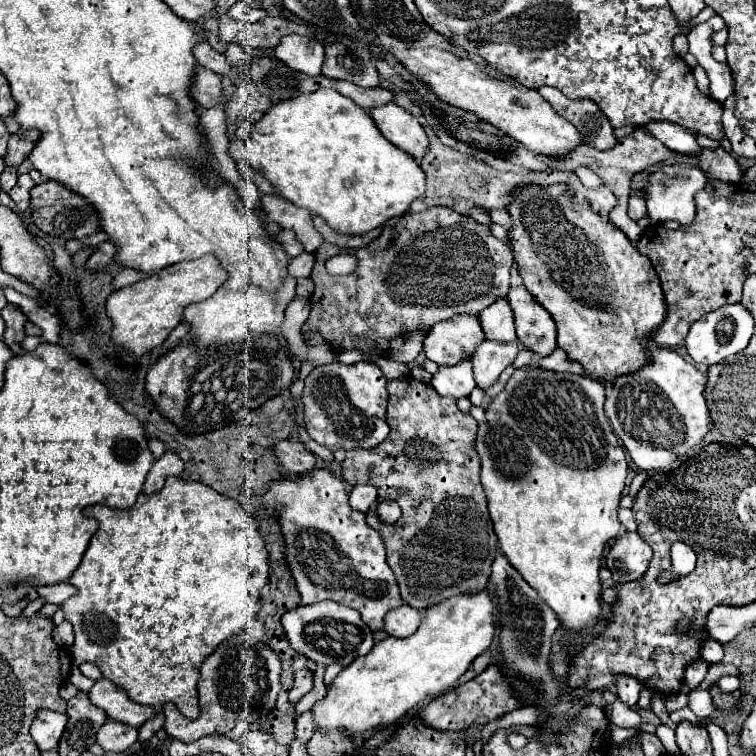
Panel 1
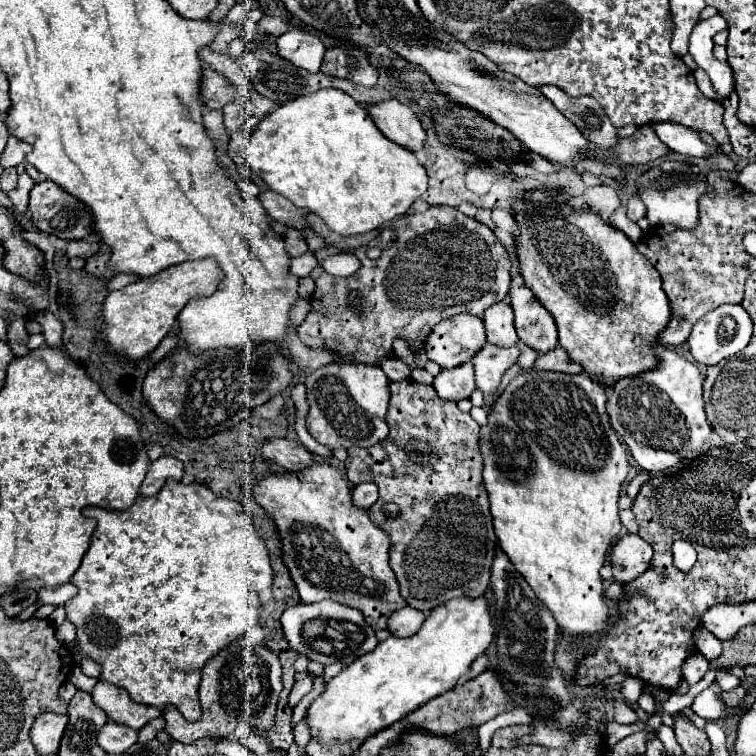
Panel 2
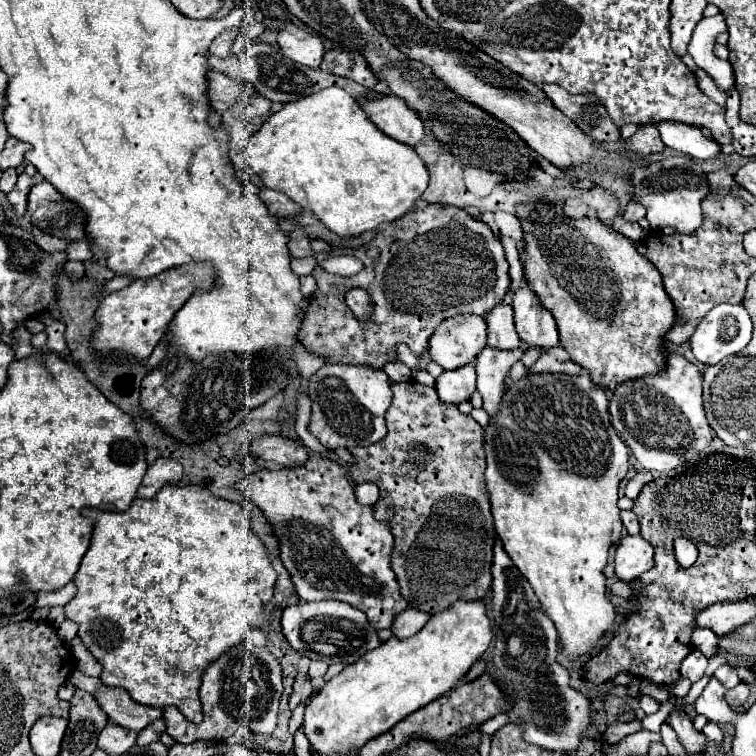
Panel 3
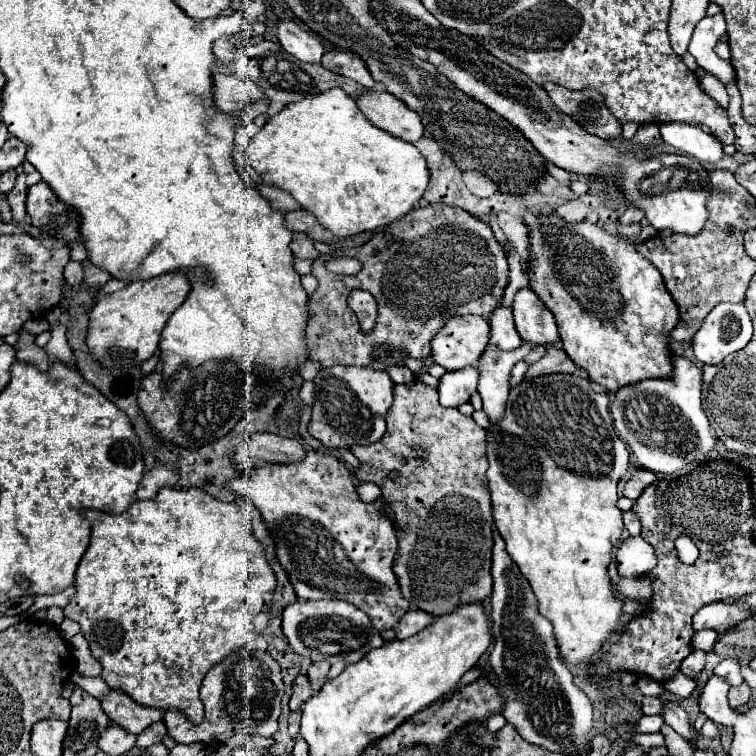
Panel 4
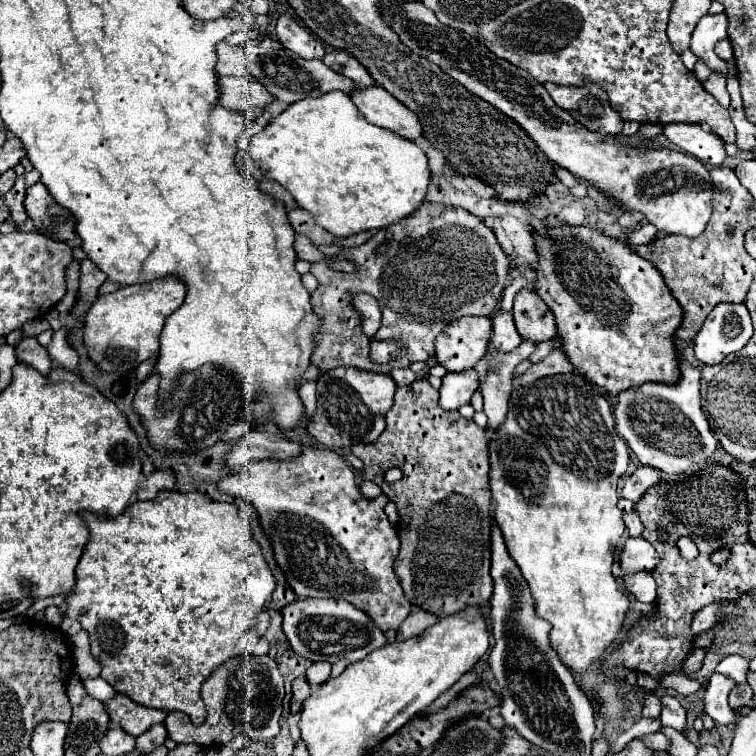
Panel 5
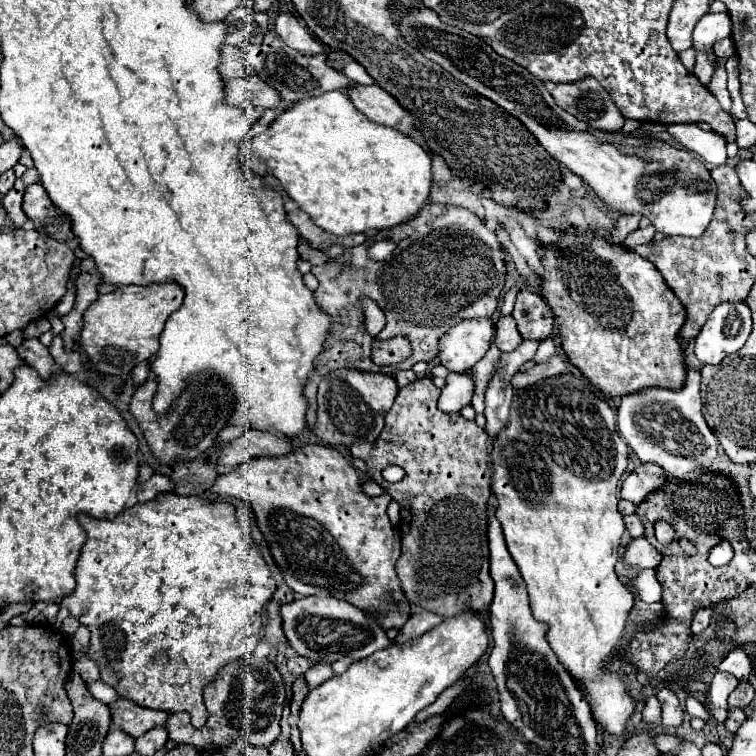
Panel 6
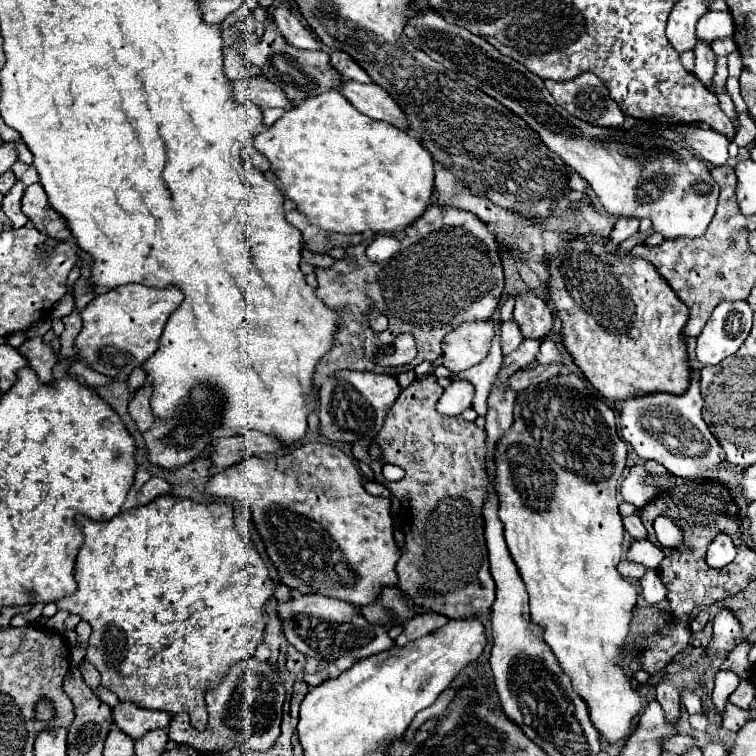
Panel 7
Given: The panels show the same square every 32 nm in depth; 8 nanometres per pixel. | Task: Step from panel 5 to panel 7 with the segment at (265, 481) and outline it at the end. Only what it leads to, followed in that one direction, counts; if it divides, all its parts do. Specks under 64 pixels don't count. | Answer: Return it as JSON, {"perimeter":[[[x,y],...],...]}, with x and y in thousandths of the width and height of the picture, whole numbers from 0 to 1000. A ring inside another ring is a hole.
{"perimeter":[[[410,585],[410,587],[402,587],[399,593],[384,593],[384,598],[378,598],[378,603],[362,603],[362,606],[344,606],[344,603],[331,603],[328,608],[323,608],[320,614],[312,614],[307,619],[302,619],[299,624],[291,624],[286,630],[280,630],[280,635],[275,638],[272,643],[272,651],[280,653],[280,656],[288,656],[288,659],[312,659],[317,661],[325,672],[333,675],[333,683],[336,683],[336,690],[339,690],[339,698],[344,704],[344,709],[349,712],[349,720],[352,720],[352,728],[354,728],[354,735],[357,741],[365,746],[368,757],[370,757],[370,765],[373,770],[397,783],[397,786],[423,786],[423,788],[437,788],[437,791],[447,791],[447,794],[455,794],[455,796],[463,796],[468,802],[481,802],[481,799],[495,799],[495,794],[503,788],[505,778],[516,778],[516,775],[526,775],[526,762],[524,762],[524,743],[529,738],[529,725],[521,714],[521,696],[519,696],[519,683],[516,683],[516,659],[497,659],[497,656],[489,656],[484,648],[481,648],[481,640],[479,640],[479,630],[471,619],[471,611],[466,603],[455,601],[450,593],[439,590],[439,587],[429,587],[429,585]]]}

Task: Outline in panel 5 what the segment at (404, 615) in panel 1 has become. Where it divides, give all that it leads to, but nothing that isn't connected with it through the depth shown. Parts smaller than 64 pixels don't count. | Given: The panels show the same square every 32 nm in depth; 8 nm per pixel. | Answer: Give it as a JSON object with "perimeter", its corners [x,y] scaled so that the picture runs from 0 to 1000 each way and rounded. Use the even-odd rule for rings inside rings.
{"perimeter":[[[553,807],[553,810],[542,810],[537,815],[537,820],[529,825],[529,831],[524,833],[526,841],[524,847],[540,847],[545,841],[553,841],[556,836],[561,836],[566,828],[577,825],[577,815],[571,815],[569,810],[561,810],[561,807]]]}

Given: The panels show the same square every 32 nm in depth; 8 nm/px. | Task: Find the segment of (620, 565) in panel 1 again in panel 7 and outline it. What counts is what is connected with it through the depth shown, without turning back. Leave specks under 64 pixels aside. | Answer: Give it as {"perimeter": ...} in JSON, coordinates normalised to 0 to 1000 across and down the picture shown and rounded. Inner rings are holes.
{"perimeter":[[[839,714],[831,728],[831,741],[854,751],[870,751],[873,741],[878,741],[878,730],[857,714]]]}

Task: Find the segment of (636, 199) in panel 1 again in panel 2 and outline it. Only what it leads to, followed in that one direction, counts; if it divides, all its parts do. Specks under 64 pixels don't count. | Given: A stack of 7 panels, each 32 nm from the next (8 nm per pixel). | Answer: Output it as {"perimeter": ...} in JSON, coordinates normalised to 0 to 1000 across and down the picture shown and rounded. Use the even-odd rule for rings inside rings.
{"perimeter":[[[836,259],[836,262],[831,265],[831,288],[839,291],[839,294],[844,294],[844,291],[852,288],[852,286],[854,286],[854,272],[852,272],[852,267],[849,267],[844,259]]]}

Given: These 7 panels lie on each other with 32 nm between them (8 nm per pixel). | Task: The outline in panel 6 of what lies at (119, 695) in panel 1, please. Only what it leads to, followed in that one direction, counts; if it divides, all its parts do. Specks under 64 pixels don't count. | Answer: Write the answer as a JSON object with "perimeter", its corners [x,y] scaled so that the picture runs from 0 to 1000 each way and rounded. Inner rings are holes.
{"perimeter":[[[159,923],[143,934],[148,944],[148,958],[172,971],[175,976],[185,976],[204,960],[217,960],[222,944],[214,939],[198,939],[177,931],[169,923]]]}

